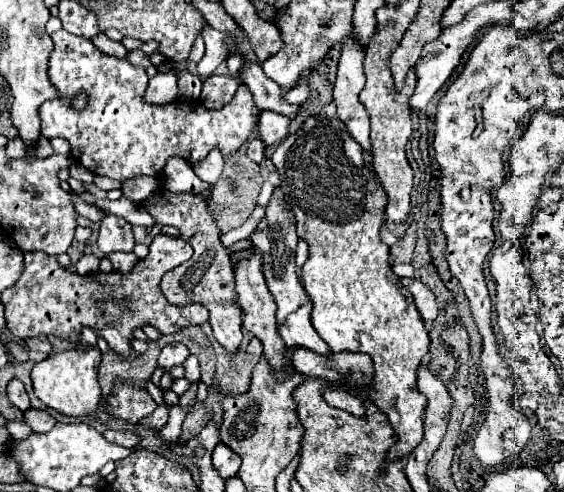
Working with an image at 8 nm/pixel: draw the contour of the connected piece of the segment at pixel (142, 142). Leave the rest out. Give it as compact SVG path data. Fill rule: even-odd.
M66 30L54 32L52 40L54 40L54 50L52 50L50 62L48 62L48 76L50 76L52 86L58 90L58 98L46 100L40 106L42 134L46 138L54 138L54 136L66 138L72 146L70 156L78 164L82 164L84 168L88 168L90 172L94 172L98 176L116 178L120 182L134 178L134 176L142 176L142 174L158 176L170 156L180 156L188 164L194 164L194 162L202 160L208 154L208 150L214 146L220 146L224 156L232 154L250 138L252 128L258 122L260 108L256 108L252 92L248 88L244 88L242 84L236 90L236 96L232 98L232 102L220 110L208 110L200 102L182 102L182 100L176 100L172 104L158 108L158 106L146 104L142 100L142 94L148 86L148 76L146 76L144 68L132 66L128 60L120 60L120 58L112 58L108 54L102 54L90 40L68 34ZM80 92L84 92L88 96L88 104L86 104L86 108L76 110L76 108L72 108L70 102Z

